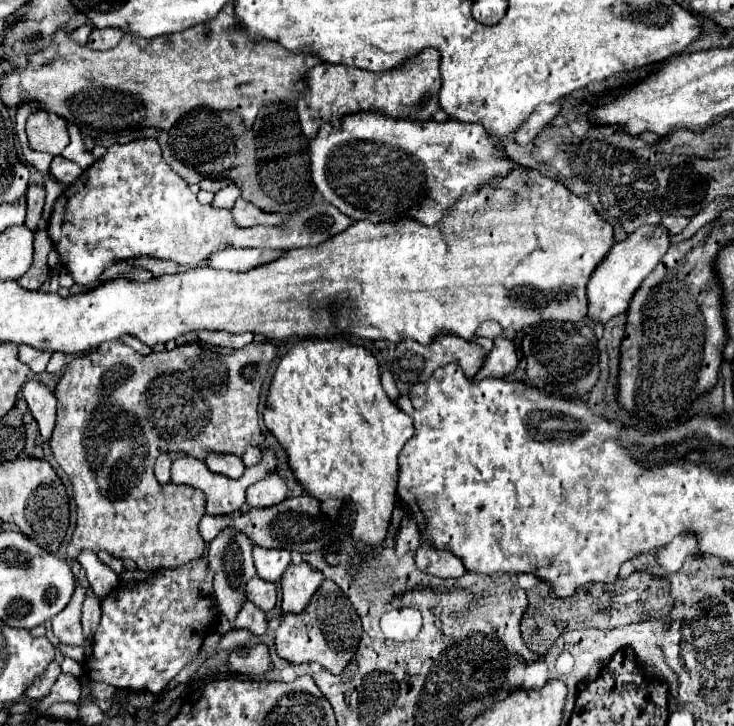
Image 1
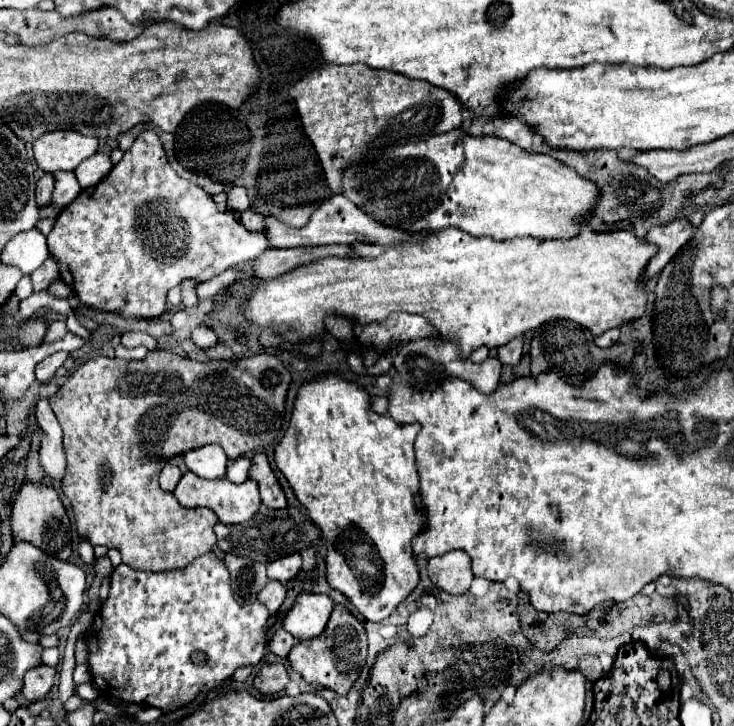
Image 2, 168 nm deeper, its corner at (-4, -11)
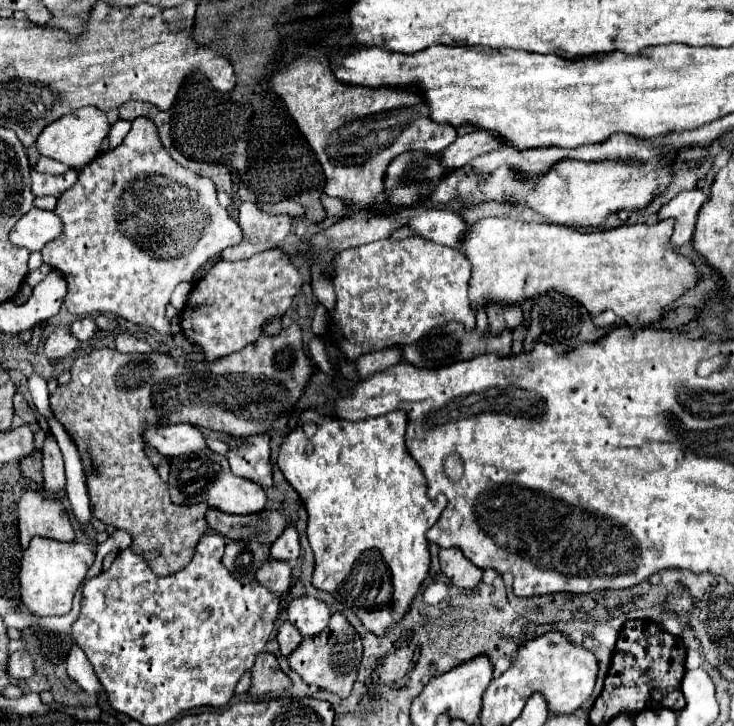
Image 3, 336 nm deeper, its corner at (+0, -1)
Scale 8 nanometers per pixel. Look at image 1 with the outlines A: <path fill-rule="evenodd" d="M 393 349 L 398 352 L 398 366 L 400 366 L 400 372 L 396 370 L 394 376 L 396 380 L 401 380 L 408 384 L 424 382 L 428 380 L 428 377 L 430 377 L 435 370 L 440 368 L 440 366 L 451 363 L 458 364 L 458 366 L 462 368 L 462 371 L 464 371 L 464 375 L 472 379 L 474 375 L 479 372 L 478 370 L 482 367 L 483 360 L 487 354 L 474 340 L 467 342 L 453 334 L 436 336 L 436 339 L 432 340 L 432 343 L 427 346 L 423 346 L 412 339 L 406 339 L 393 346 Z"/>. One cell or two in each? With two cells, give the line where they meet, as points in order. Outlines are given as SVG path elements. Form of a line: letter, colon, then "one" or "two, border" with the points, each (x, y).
A: one

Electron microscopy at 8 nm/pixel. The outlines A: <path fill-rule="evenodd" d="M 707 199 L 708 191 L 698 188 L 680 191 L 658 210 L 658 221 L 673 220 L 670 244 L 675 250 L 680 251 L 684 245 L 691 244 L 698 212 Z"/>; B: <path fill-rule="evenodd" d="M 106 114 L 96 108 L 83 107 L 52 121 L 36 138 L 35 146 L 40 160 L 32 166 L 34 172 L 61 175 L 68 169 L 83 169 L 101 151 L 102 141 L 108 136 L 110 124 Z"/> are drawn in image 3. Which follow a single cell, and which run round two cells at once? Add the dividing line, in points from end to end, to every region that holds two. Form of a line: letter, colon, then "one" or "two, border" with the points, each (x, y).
A: one
B: two, border (40, 156), (54, 158), (70, 167)

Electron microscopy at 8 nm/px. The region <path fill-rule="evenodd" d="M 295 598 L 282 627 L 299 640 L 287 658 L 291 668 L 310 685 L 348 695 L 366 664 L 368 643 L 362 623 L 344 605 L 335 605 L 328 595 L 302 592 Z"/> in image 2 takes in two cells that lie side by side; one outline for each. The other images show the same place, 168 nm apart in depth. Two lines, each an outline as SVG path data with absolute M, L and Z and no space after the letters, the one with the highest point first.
M302 592L283 619L285 631L295 639L310 640L320 637L335 606L328 595Z
M338 604L334 606L322 635L310 640L299 640L290 650L287 660L306 683L330 689L337 695L348 695L366 664L366 634L362 623L344 605Z

